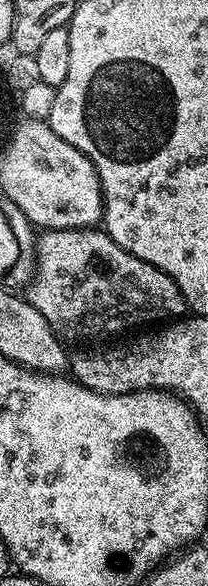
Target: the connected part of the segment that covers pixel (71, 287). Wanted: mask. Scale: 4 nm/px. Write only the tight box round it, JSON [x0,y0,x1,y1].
[26,228,185,342]

